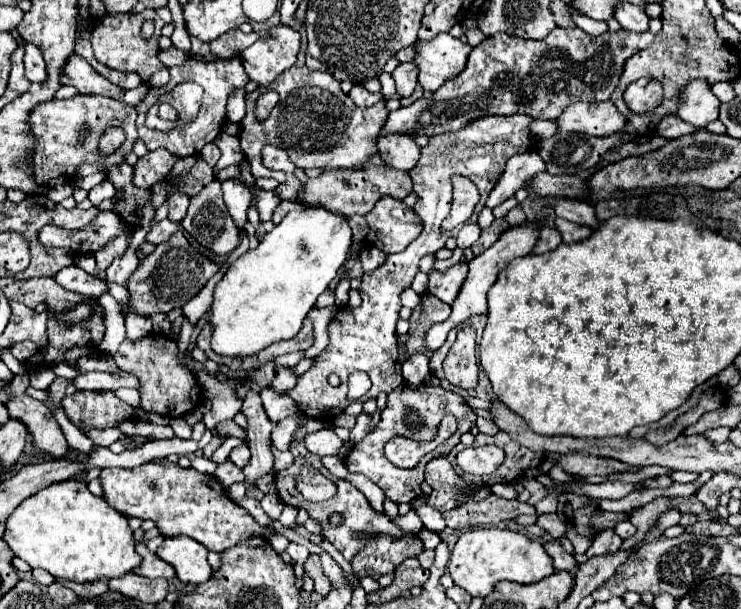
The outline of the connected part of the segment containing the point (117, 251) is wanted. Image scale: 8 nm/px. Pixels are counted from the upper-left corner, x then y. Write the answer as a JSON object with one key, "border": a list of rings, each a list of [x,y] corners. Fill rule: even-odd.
{"border":[[[120,234],[119,238],[115,238],[115,242],[109,242],[103,250],[99,250],[99,254],[95,254],[97,268],[99,268],[101,272],[105,272],[105,270],[111,266],[111,262],[113,262],[115,258],[123,256],[129,246],[128,240],[126,234]]]}

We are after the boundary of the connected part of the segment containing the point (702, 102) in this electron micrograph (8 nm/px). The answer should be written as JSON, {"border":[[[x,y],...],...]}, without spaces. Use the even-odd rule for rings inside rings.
{"border":[[[703,80],[687,84],[687,88],[681,94],[681,104],[677,114],[693,124],[695,128],[705,128],[709,122],[719,118],[719,100],[711,92],[709,84]]]}

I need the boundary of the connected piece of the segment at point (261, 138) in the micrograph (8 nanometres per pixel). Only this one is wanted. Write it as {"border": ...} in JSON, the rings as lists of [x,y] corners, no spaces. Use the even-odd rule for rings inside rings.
{"border":[[[293,66],[285,70],[271,86],[257,88],[255,92],[245,96],[247,114],[241,120],[241,150],[251,164],[251,172],[255,178],[273,178],[279,184],[285,182],[283,172],[275,172],[263,166],[261,150],[263,146],[275,146],[289,154],[291,162],[299,168],[361,168],[377,154],[377,134],[381,132],[389,110],[385,108],[385,100],[371,108],[359,108],[351,102],[347,94],[343,94],[339,82],[327,72],[315,72],[307,66]],[[265,92],[277,92],[279,102],[271,110],[267,120],[257,120],[257,98]]]}

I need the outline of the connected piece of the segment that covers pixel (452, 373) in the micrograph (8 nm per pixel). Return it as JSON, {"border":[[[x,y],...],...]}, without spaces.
{"border":[[[471,326],[459,328],[457,340],[443,360],[445,378],[459,388],[475,388],[477,358],[475,358],[475,330]]]}

